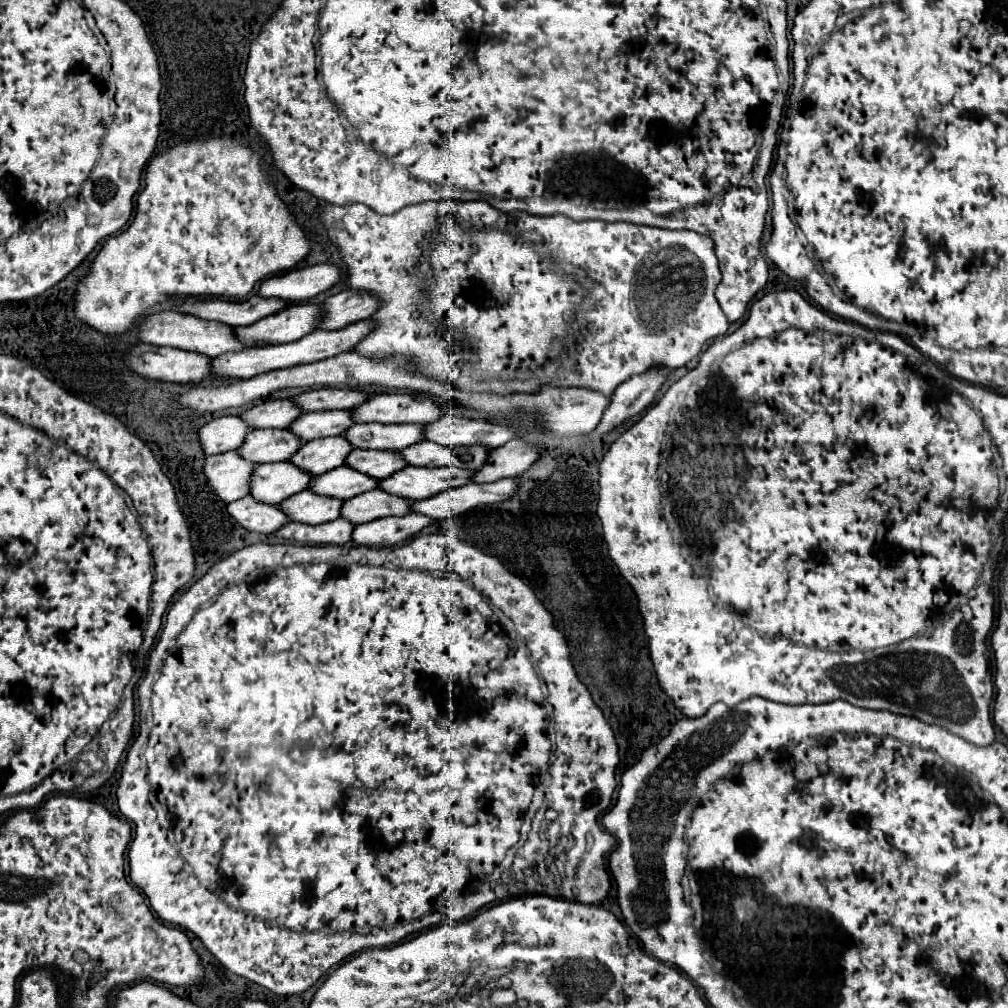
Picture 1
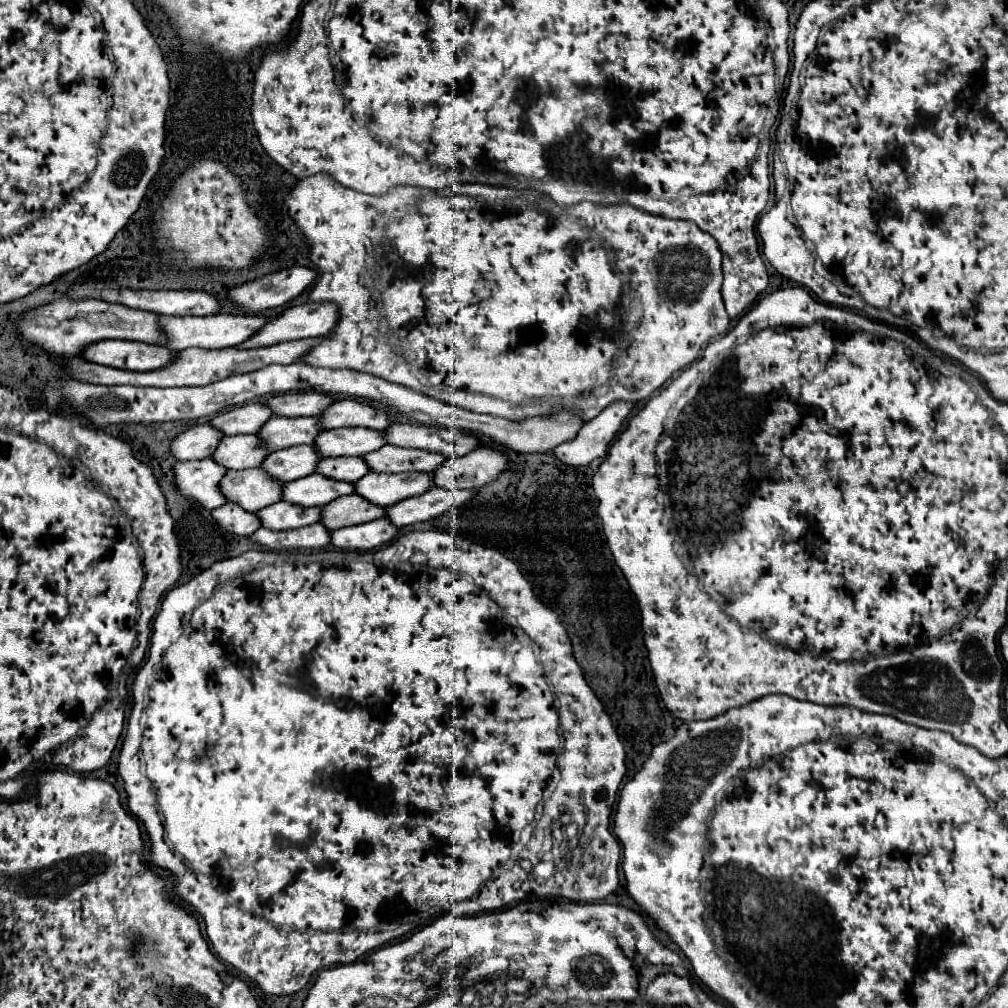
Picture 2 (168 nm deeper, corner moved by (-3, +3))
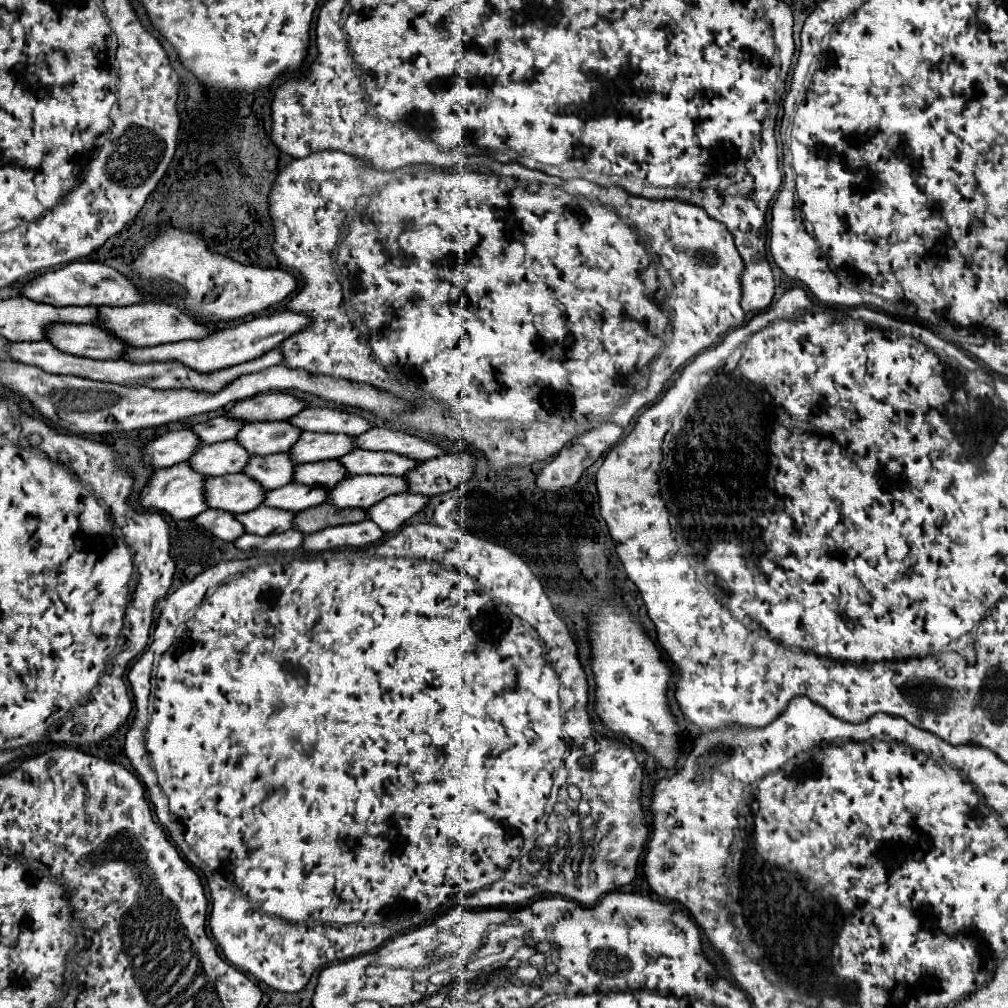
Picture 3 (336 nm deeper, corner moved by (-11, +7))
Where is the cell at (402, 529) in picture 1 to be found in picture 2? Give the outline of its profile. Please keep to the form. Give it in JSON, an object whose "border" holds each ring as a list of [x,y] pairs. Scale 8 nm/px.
{"border":[[[376,519],[352,527],[342,527],[332,531],[332,547],[336,549],[356,549],[356,551],[370,551],[380,545],[390,543],[396,537],[398,529],[386,519]]]}

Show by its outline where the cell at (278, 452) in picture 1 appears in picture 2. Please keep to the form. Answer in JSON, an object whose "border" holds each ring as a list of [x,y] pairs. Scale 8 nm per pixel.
{"border":[[[236,435],[222,437],[220,445],[212,453],[212,459],[230,471],[240,471],[258,467],[268,451],[270,449],[266,449],[266,445],[256,435]]]}

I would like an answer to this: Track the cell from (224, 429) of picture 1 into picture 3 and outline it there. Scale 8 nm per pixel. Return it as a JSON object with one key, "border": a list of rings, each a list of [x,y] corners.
{"border":[[[192,429],[168,431],[146,445],[144,461],[154,467],[172,467],[180,461],[188,461],[200,445],[202,441]]]}

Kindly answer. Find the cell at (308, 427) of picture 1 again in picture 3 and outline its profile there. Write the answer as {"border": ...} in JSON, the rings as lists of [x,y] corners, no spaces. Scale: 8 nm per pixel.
{"border":[[[252,421],[238,433],[238,441],[252,455],[272,455],[290,451],[302,431],[288,421]]]}

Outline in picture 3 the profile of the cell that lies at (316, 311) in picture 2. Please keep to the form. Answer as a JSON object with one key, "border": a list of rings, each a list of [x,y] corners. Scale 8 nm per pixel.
{"border":[[[278,311],[274,315],[256,317],[252,321],[222,329],[222,331],[218,331],[218,333],[206,337],[206,339],[200,339],[200,341],[180,341],[180,343],[166,343],[166,345],[144,347],[144,349],[130,347],[126,351],[126,359],[138,361],[138,363],[176,359],[176,361],[182,361],[190,369],[196,369],[200,373],[208,373],[208,371],[216,371],[216,369],[224,369],[224,367],[230,367],[230,365],[238,365],[238,363],[256,359],[262,353],[278,347],[286,337],[292,337],[292,335],[300,333],[304,329],[304,325],[310,325],[310,319],[304,317],[304,313]]]}

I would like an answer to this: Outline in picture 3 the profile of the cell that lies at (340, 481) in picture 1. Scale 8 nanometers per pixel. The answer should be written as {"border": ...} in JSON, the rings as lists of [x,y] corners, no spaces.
{"border":[[[296,481],[280,487],[280,489],[272,489],[266,491],[266,499],[264,505],[268,507],[276,507],[276,509],[288,509],[288,511],[304,511],[316,505],[322,505],[328,499],[330,491],[328,489],[318,489],[318,487],[310,487],[310,485],[300,485]]]}

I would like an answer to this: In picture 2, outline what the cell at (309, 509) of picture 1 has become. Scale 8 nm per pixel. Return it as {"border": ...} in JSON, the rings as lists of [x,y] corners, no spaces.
{"border":[[[278,501],[274,505],[268,505],[256,513],[260,517],[262,527],[266,529],[276,529],[276,531],[288,531],[288,529],[298,529],[306,527],[312,523],[320,521],[320,511],[322,509],[308,509],[300,505],[288,505],[284,501]]]}

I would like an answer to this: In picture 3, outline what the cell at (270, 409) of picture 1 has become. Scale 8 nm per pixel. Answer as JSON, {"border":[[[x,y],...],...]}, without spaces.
{"border":[[[224,415],[192,425],[192,429],[198,433],[198,437],[202,439],[204,445],[234,439],[242,427],[244,427],[244,421],[232,419],[232,417],[224,417]]]}

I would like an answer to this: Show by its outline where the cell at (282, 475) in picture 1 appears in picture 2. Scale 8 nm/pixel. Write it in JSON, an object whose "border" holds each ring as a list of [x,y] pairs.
{"border":[[[242,469],[242,471],[226,471],[220,479],[220,493],[226,501],[242,505],[242,509],[256,513],[276,501],[280,501],[282,483],[272,481],[272,477],[264,477],[260,469]]]}

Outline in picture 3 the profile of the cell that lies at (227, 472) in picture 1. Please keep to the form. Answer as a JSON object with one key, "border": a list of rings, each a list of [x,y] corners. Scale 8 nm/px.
{"border":[[[188,461],[176,463],[168,469],[158,469],[154,473],[154,477],[150,479],[150,483],[144,487],[140,501],[146,509],[156,509],[160,513],[168,513],[172,519],[192,519],[198,513],[206,511],[206,477],[202,473],[198,473],[196,469],[192,469],[192,465]]]}

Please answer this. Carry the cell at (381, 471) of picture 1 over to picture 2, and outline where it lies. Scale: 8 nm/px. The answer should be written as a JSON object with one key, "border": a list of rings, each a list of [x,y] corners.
{"border":[[[328,457],[318,461],[316,473],[324,477],[332,477],[334,481],[348,481],[354,483],[368,473],[368,465],[362,457]]]}

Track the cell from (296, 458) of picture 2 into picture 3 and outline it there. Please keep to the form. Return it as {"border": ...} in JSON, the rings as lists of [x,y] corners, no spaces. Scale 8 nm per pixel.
{"border":[[[288,453],[276,455],[254,455],[244,467],[244,473],[256,479],[264,489],[278,489],[292,481],[296,463]]]}

